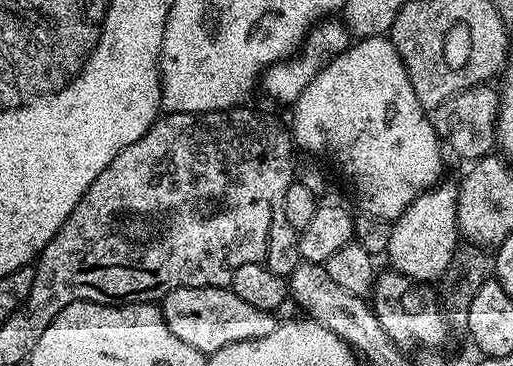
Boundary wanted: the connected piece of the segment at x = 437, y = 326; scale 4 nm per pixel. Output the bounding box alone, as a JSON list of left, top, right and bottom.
[370,270,449,350]

